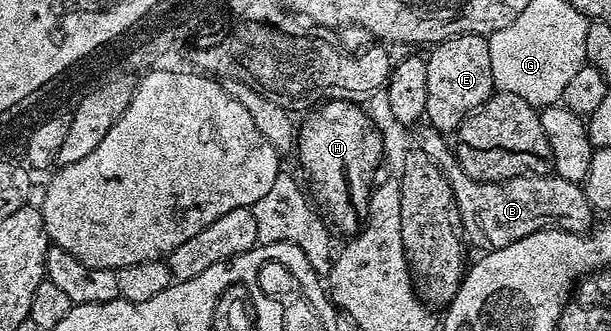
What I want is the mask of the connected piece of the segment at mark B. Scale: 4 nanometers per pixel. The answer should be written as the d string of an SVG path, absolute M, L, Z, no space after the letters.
M428 123L422 124L415 133L416 148L427 155L427 159L435 162L443 171L447 183L451 183L451 191L459 207L461 228L466 238L475 236L478 229L485 236L488 248L495 250L507 247L519 239L529 239L531 235L544 229L584 235L594 228L595 210L578 182L556 175L513 177L509 181L476 181L471 179L471 175L467 175L467 171L463 171L457 161L456 152L451 145L449 149L445 141L448 141L446 134L440 133L434 125Z

